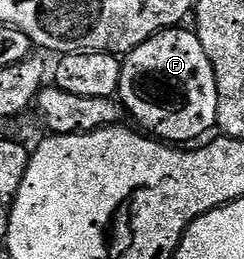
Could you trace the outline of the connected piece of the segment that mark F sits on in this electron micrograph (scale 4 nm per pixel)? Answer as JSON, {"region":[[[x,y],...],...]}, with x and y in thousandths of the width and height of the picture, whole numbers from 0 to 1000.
{"region":[[[762,112],[660,116],[496,228],[480,375],[512,436],[537,440],[602,521],[684,556],[807,552],[893,479],[885,278],[807,127]]]}

